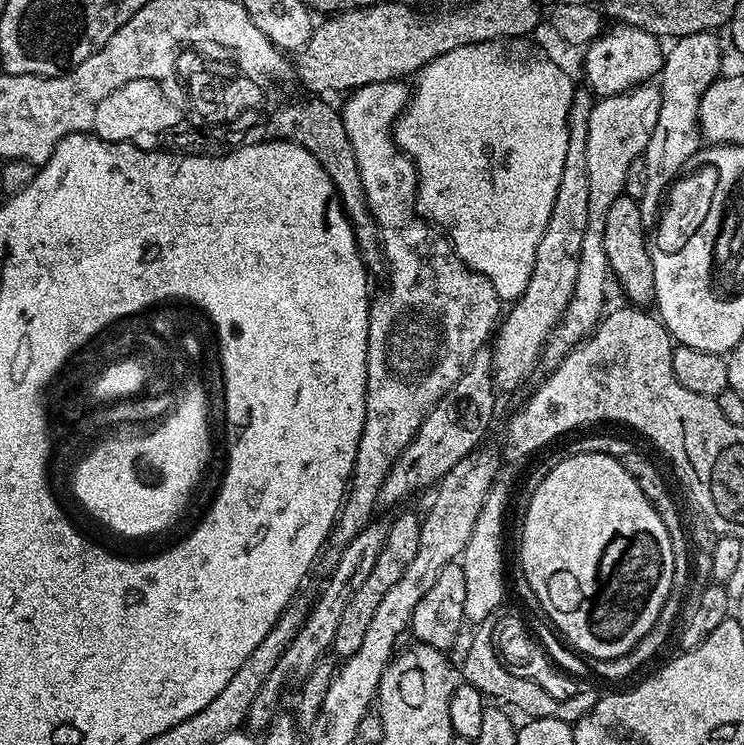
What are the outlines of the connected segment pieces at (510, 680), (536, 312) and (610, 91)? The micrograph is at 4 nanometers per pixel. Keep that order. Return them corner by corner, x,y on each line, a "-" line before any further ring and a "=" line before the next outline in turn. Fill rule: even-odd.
491,619
481,620
475,625
476,633
464,652
464,672
462,668
463,683
474,686
485,698
494,699
509,709
517,708
524,715
524,718
537,720
538,718
558,718
565,720
568,724
575,725
577,720
582,719
590,709
594,707
598,699
598,692
592,688
581,687
575,694
559,700
554,694
538,686
534,681
526,678
516,677
509,665
500,660
497,652
497,645
494,643
494,624
-
501,700
501,701
500,701
-
509,704
509,705
508,705
-
512,707
512,708
511,708
=
577,87
572,94
568,115
568,145
566,166
562,166
562,178
554,194
554,206
550,210
550,222
536,247
534,270
526,290
503,313
492,342
492,375
497,389
516,389
528,376
543,355
545,342
564,316
566,306
574,294
578,278
578,258
582,254
582,238
586,238
586,226
590,218
590,170
586,166
586,134
590,122
590,110
594,96
587,87
=
613,23
611,27
600,33
593,44
587,45
583,53
587,87
597,97
603,98
616,96
620,92
629,92
639,84
655,81
666,59
665,49
663,47
660,49
660,44
661,41
657,37
646,34
646,30
638,30
629,24

